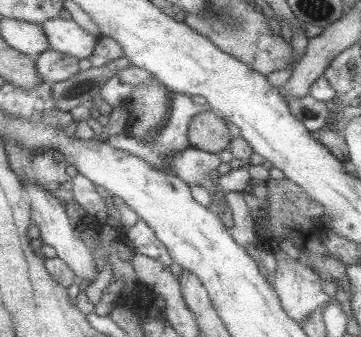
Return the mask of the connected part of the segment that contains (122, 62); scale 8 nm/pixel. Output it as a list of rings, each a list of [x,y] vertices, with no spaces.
[[[120,56],[100,67],[81,70],[69,80],[55,83],[52,88],[52,96],[58,108],[64,112],[69,112],[71,108],[76,106],[88,105],[94,98],[100,96],[101,87],[110,78],[129,67],[133,67],[131,60]]]

